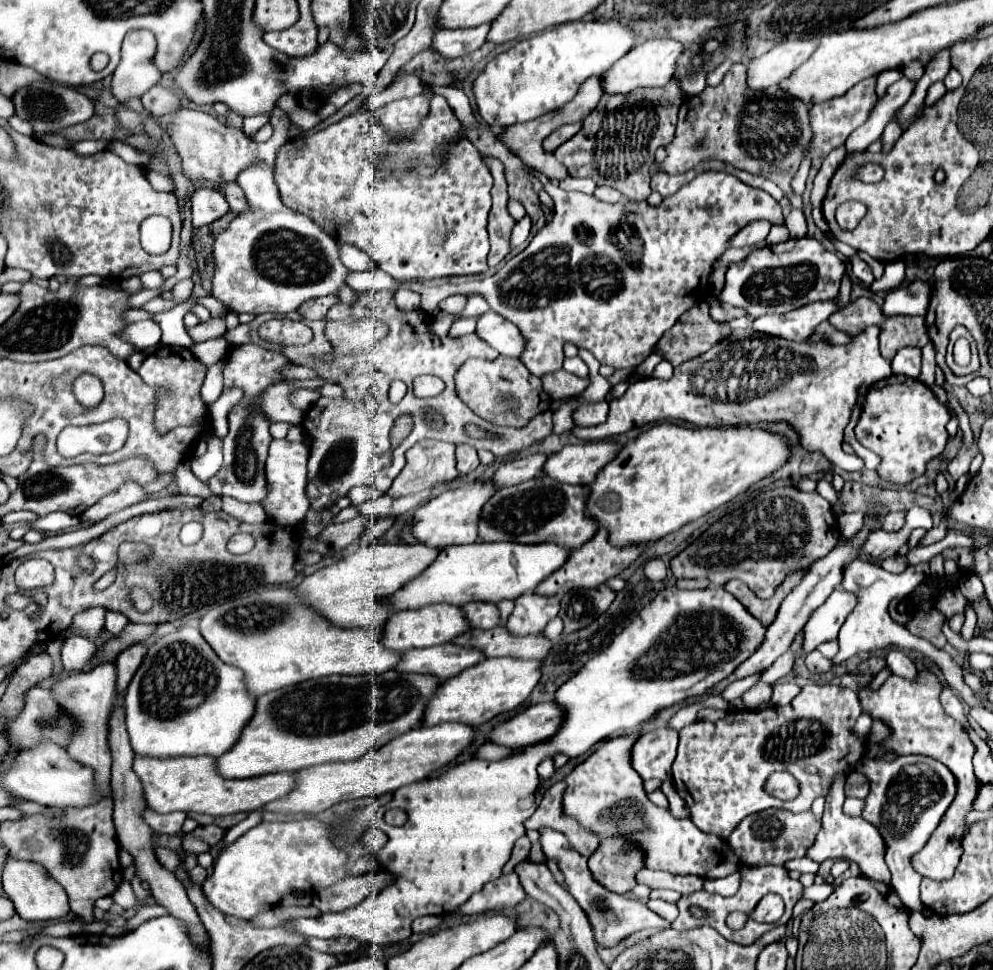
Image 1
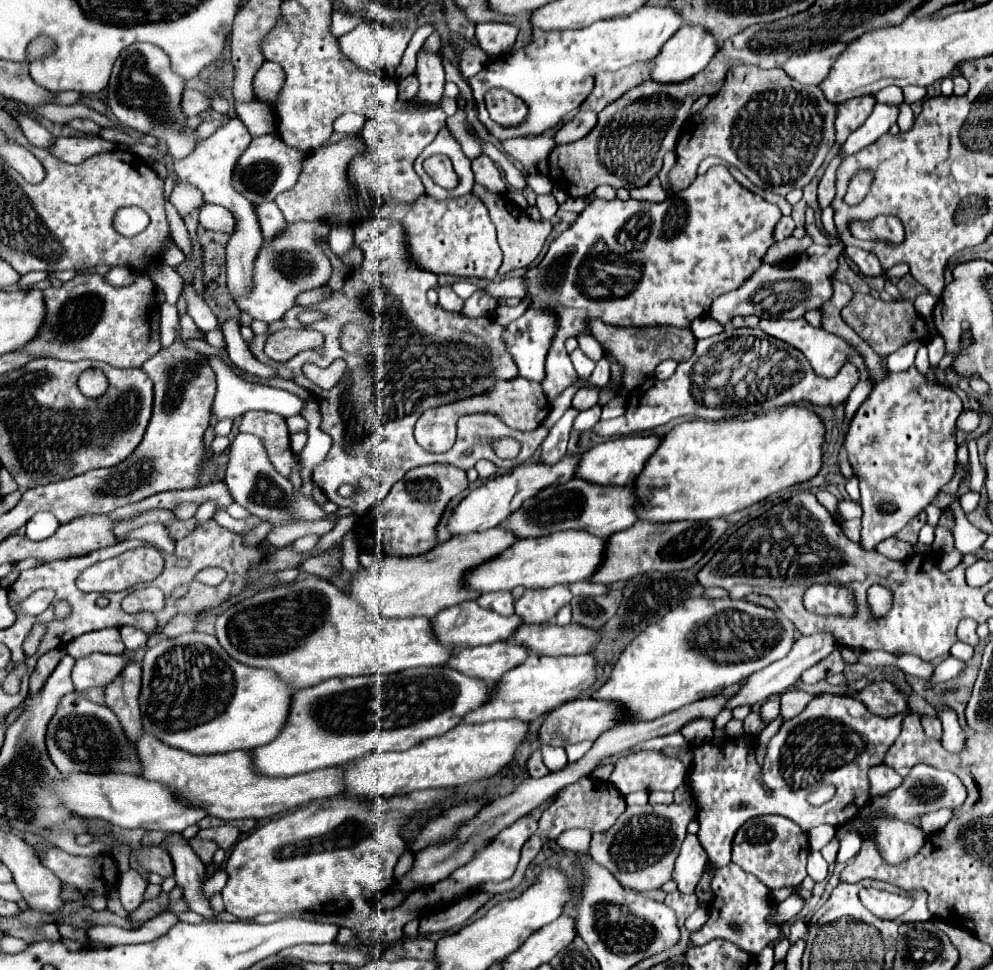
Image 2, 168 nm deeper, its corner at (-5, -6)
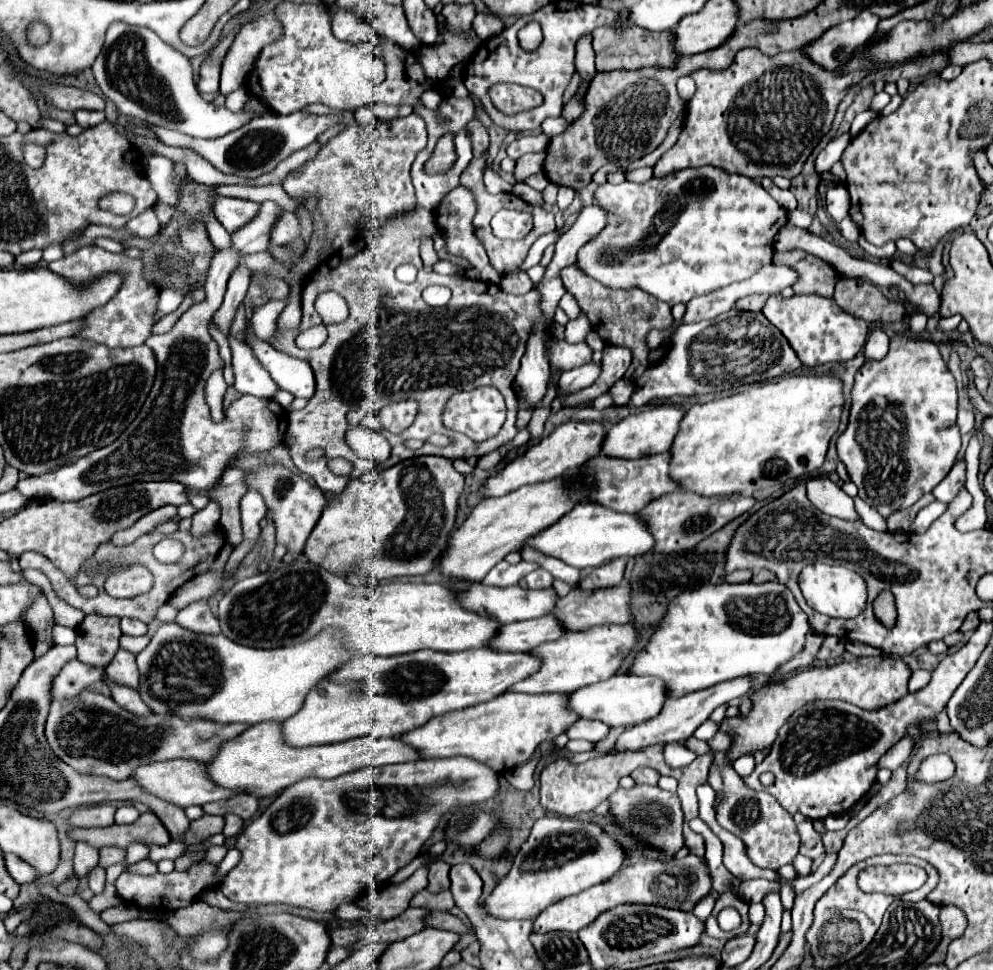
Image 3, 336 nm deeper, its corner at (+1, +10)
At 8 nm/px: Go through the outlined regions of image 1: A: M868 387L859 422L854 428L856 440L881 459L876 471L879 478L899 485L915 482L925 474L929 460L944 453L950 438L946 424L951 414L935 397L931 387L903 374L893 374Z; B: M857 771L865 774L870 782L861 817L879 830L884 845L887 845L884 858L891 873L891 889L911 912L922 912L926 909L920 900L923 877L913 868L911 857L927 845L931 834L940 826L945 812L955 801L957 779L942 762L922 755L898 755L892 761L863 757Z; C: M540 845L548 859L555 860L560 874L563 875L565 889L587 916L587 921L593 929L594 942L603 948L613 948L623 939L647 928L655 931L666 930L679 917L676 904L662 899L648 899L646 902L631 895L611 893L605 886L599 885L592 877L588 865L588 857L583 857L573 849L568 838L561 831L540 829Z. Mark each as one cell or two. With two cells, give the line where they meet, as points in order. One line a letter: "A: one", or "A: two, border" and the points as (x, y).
A: one
B: one
C: two, border (646, 902), (651, 909), (670, 923)

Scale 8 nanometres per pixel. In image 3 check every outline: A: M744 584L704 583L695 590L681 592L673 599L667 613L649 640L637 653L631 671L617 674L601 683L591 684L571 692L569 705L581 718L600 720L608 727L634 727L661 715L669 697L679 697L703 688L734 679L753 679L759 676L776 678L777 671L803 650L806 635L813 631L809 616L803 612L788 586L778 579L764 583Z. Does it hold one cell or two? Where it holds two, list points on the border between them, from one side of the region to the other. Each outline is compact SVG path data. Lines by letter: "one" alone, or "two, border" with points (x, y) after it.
A: two, border (630, 673), (659, 677), (665, 683), (669, 696)

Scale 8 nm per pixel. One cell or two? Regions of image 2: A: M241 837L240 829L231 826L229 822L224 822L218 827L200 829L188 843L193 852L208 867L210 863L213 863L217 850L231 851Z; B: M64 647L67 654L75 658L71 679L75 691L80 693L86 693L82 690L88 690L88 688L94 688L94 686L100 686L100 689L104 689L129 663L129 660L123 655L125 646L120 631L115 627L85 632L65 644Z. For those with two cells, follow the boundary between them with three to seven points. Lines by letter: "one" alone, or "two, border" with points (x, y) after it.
A: two, border (194, 837), (211, 840), (219, 848)
B: two, border (122, 655), (93, 651), (75, 659)

